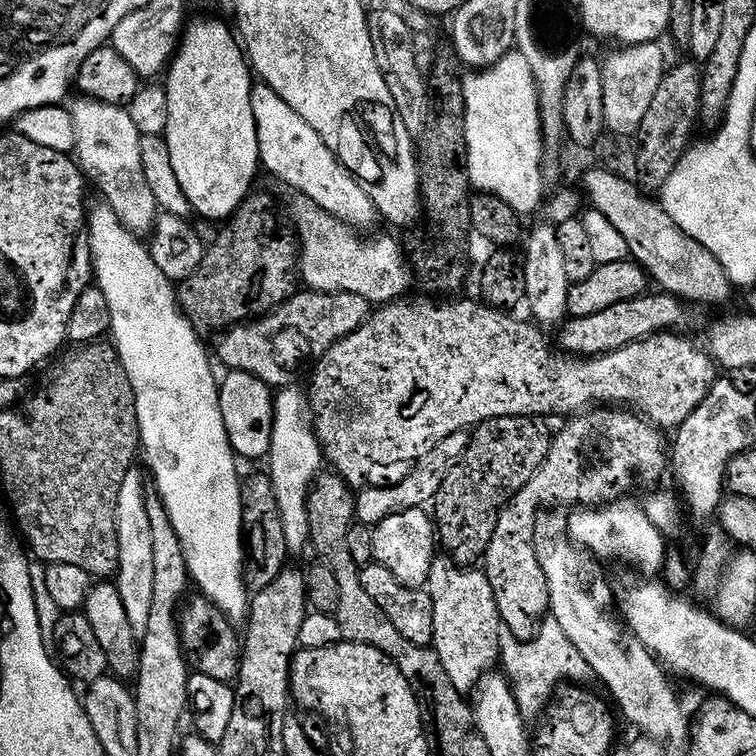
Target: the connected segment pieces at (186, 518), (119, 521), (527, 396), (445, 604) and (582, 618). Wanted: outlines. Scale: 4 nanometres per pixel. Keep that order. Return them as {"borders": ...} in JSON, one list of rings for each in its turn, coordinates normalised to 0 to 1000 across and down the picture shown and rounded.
{"borders":[[[[128,267],[130,270],[124,271],[122,275],[118,274],[114,280],[114,306],[116,310],[116,329],[119,331],[119,336],[122,337],[122,357],[124,361],[124,376],[126,380],[130,380],[135,384],[135,389],[140,389],[140,405],[146,405],[146,426],[143,427],[143,433],[146,435],[146,450],[147,454],[151,456],[153,462],[153,475],[157,476],[159,481],[167,489],[167,500],[172,500],[172,511],[177,516],[177,532],[180,533],[180,552],[183,553],[183,558],[185,560],[185,593],[188,594],[188,608],[190,603],[190,608],[196,612],[194,623],[198,626],[201,623],[201,630],[206,634],[206,647],[204,647],[205,655],[210,657],[213,665],[217,667],[217,675],[220,683],[222,683],[225,688],[225,696],[229,697],[229,705],[234,708],[234,714],[239,722],[239,730],[243,734],[245,749],[249,753],[249,759],[255,774],[261,772],[262,776],[266,778],[269,792],[279,794],[280,798],[286,799],[288,803],[296,808],[299,812],[308,812],[307,810],[317,810],[321,811],[324,808],[325,800],[329,798],[331,794],[331,784],[323,771],[323,754],[325,750],[325,720],[324,716],[320,713],[320,700],[323,697],[323,692],[320,690],[320,675],[317,673],[317,636],[319,631],[316,628],[312,630],[312,612],[315,612],[313,604],[310,602],[307,591],[302,587],[302,575],[299,574],[299,563],[294,558],[294,542],[291,541],[291,516],[288,512],[288,497],[284,497],[280,493],[280,481],[275,478],[275,466],[270,462],[270,455],[263,440],[259,440],[257,435],[254,435],[254,429],[249,423],[249,419],[243,417],[242,413],[238,411],[238,403],[233,401],[233,382],[230,380],[229,372],[225,372],[220,368],[220,362],[214,362],[214,357],[209,357],[209,352],[204,352],[204,341],[200,336],[196,335],[194,327],[185,319],[187,316],[177,310],[176,307],[169,307],[168,303],[159,296],[156,291],[156,286],[151,283],[148,276],[143,270],[139,267]]],[[[180,616],[167,622],[167,632],[161,632],[161,643],[156,643],[156,664],[151,669],[156,717],[156,749],[151,771],[161,791],[161,807],[167,807],[167,823],[172,823],[175,839],[181,844],[194,833],[198,796],[204,787],[202,718],[198,709],[198,687],[193,680],[192,626],[187,624]]],[[[525,394],[521,397],[515,398],[513,401],[504,401],[501,405],[493,406],[491,411],[488,411],[487,419],[475,429],[467,439],[463,442],[458,442],[452,447],[447,447],[447,452],[442,452],[435,460],[427,466],[422,471],[422,474],[417,478],[418,488],[413,492],[413,509],[409,513],[405,513],[405,525],[406,525],[406,538],[410,541],[410,554],[414,570],[418,573],[419,585],[423,587],[425,593],[427,594],[427,607],[431,610],[433,618],[438,620],[440,624],[446,624],[450,631],[455,636],[459,638],[462,646],[467,648],[476,648],[483,644],[484,636],[481,634],[485,632],[487,628],[491,627],[496,619],[513,619],[517,614],[534,614],[538,615],[541,611],[549,611],[550,608],[558,606],[565,597],[569,597],[574,593],[574,590],[579,590],[582,585],[591,575],[601,574],[602,570],[608,567],[623,567],[626,563],[636,561],[639,556],[647,556],[648,553],[653,553],[655,550],[706,550],[710,553],[725,553],[725,549],[729,545],[751,545],[750,548],[766,548],[779,537],[829,537],[832,541],[840,542],[845,549],[853,552],[858,561],[868,562],[869,566],[874,569],[892,569],[896,566],[898,561],[905,557],[906,553],[915,546],[917,542],[923,537],[923,532],[929,532],[929,526],[937,520],[939,516],[939,511],[950,501],[950,487],[948,483],[944,480],[940,470],[930,459],[929,462],[925,460],[923,456],[919,455],[915,450],[909,450],[909,443],[901,442],[898,438],[894,437],[880,437],[876,439],[866,439],[864,444],[856,444],[853,450],[840,450],[839,452],[833,452],[828,458],[823,458],[821,460],[815,460],[810,466],[795,466],[792,471],[774,471],[769,474],[766,470],[762,468],[739,468],[741,471],[734,471],[733,467],[725,462],[725,455],[720,451],[720,444],[717,440],[713,439],[710,430],[708,427],[700,426],[697,429],[696,425],[688,423],[683,425],[677,415],[673,415],[671,411],[659,409],[659,407],[649,407],[647,402],[642,402],[636,399],[634,396],[626,394],[626,397],[598,397],[603,394],[566,394],[571,397],[537,397],[538,394]]],[[[585,733],[571,741],[561,778],[569,786],[573,803],[569,854],[579,865],[601,910],[610,918],[620,917],[660,874],[664,827],[652,776],[636,753],[606,747]]],[[[788,757],[780,762],[780,767],[774,771],[754,775],[746,786],[733,786],[733,791],[726,796],[726,808],[729,816],[743,828],[746,837],[751,841],[754,849],[765,857],[770,870],[775,873],[782,890],[802,907],[807,915],[806,922],[820,937],[821,944],[839,960],[849,966],[851,972],[858,978],[865,978],[876,984],[884,981],[889,987],[906,988],[913,976],[913,952],[910,952],[894,923],[894,918],[884,902],[885,893],[874,881],[868,868],[854,858],[832,835],[824,831],[824,827],[816,820],[811,807],[813,798],[811,795],[811,776],[804,769],[802,757]]]]}

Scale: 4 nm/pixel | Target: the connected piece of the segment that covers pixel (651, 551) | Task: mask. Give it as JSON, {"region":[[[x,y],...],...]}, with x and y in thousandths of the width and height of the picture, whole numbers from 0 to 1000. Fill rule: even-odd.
{"region":[[[833,656],[820,657],[799,668],[762,669],[747,684],[755,718],[776,728],[784,737],[802,743],[817,737],[831,746],[841,746],[852,762],[869,761],[877,753],[878,737],[884,730],[884,722],[878,720],[881,712],[857,688],[848,668],[843,663],[837,664]]]}

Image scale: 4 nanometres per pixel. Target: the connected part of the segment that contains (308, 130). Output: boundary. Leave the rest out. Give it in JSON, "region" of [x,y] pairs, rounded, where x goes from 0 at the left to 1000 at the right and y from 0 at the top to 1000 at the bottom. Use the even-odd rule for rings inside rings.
{"region":[[[335,110],[333,149],[339,163],[341,198],[348,226],[361,228],[373,242],[382,243],[382,250],[398,254],[406,262],[413,262],[426,278],[434,279],[443,288],[464,298],[471,304],[479,304],[485,296],[500,291],[500,282],[497,274],[492,271],[492,263],[484,257],[484,251],[479,251],[471,234],[452,221],[443,204],[431,193],[431,188],[426,188],[426,183],[415,172],[415,167],[410,167],[410,161],[394,156],[394,151],[389,151],[389,146],[384,146],[384,140],[378,140],[378,135],[373,135],[373,130],[368,130],[368,124],[362,124],[362,119],[357,119],[354,111]]]}

